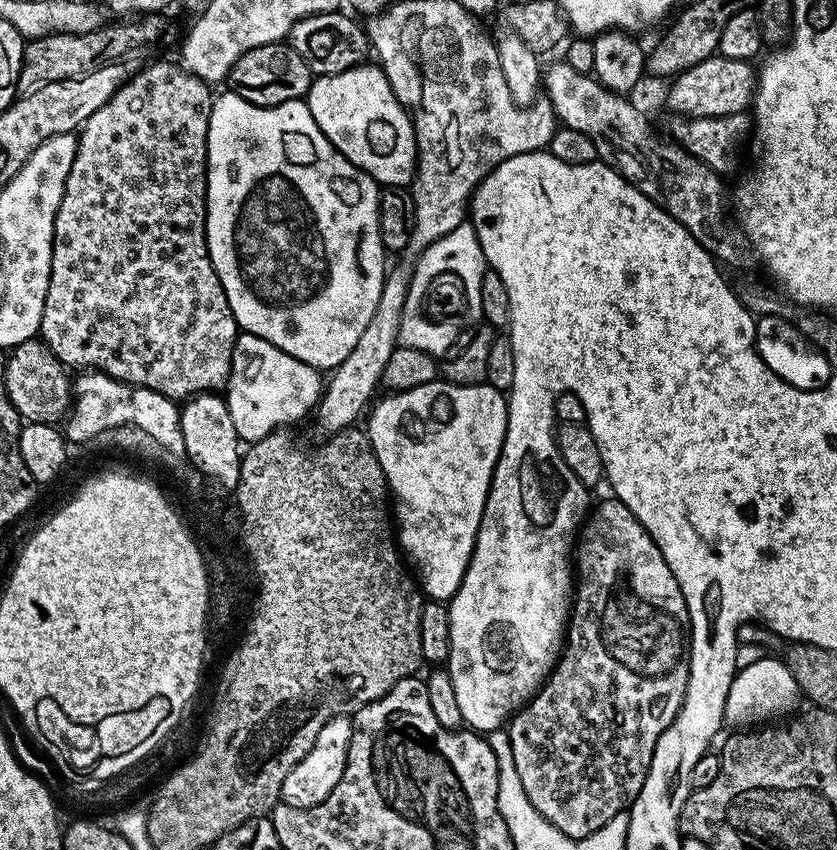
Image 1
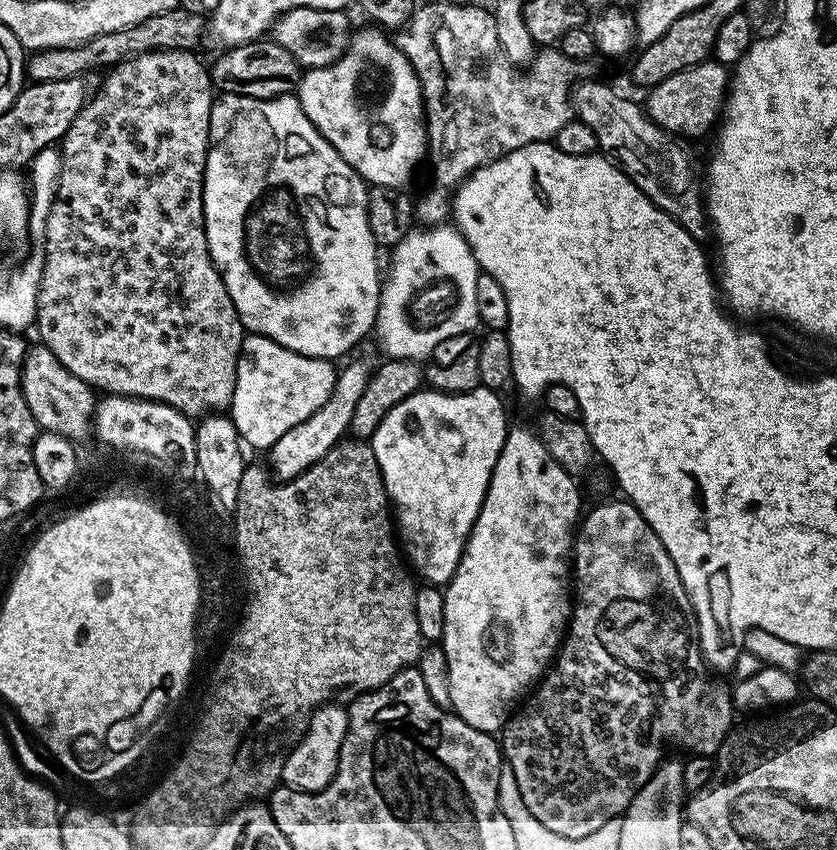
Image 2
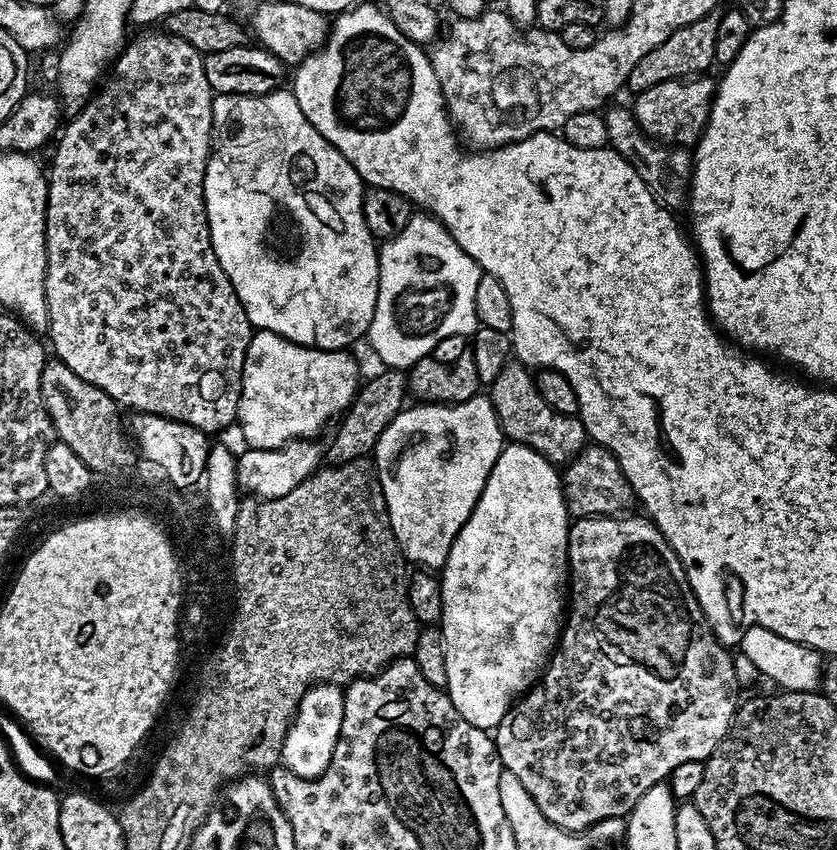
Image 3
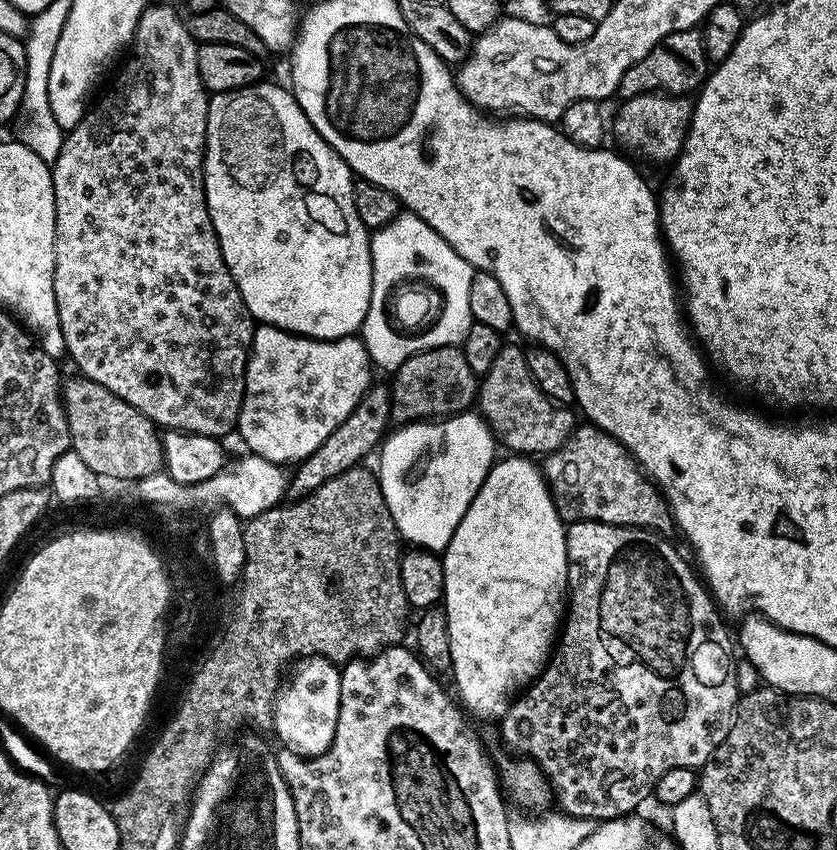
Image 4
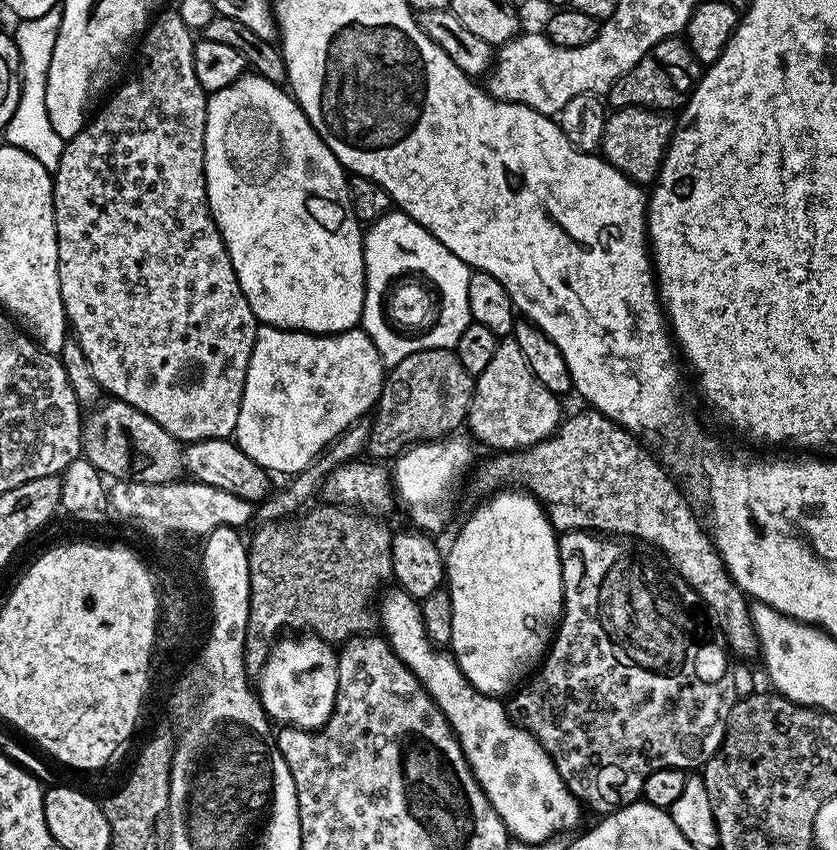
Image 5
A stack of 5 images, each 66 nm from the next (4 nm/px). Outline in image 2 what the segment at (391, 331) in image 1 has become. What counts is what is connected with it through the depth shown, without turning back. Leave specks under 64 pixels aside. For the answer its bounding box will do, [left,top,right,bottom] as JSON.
[267,364,370,481]

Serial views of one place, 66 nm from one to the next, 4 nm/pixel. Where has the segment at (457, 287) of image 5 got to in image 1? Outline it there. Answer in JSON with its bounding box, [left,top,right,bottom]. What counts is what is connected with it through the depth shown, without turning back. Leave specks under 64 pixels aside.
[399,222,485,358]

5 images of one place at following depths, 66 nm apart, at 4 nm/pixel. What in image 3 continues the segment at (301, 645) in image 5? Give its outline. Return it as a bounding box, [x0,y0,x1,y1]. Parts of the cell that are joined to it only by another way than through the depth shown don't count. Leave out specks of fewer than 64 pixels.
[280,685,344,780]

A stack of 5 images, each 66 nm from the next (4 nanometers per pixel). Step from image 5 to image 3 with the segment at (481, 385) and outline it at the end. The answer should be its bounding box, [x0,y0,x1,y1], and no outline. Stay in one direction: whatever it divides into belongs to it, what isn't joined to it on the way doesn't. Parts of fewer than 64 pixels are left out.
[490,362,589,466]

